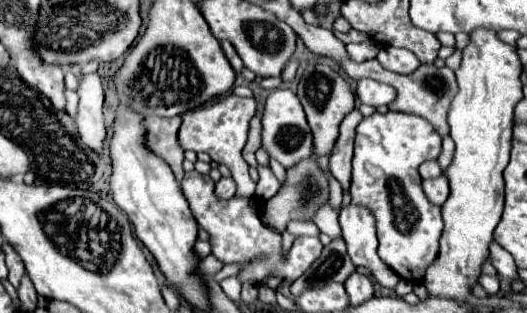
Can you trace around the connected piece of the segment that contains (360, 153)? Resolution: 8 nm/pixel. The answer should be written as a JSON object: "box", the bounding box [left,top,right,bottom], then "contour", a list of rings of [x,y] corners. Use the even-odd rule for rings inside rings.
{"box":[350,113,442,285],"contour":[[[374,113],[364,117],[360,127],[356,127],[350,187],[352,205],[372,211],[380,241],[380,259],[412,285],[422,283],[426,269],[436,261],[438,239],[442,235],[440,207],[428,201],[418,175],[418,165],[422,161],[438,157],[440,141],[440,135],[426,119],[408,113]]]}

